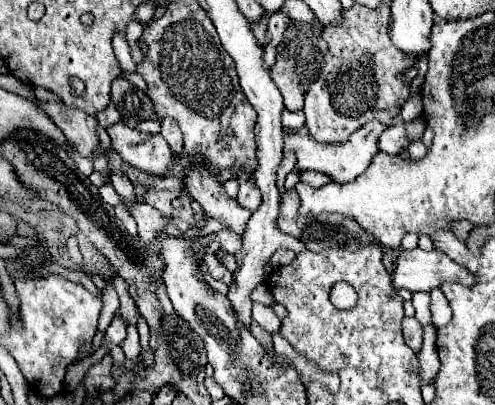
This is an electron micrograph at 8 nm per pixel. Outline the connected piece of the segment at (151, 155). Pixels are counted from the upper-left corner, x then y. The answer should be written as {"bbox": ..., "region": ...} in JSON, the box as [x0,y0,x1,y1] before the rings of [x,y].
{"bbox":[106,121,174,175],"region":[[[122,121],[110,125],[106,131],[112,139],[112,147],[126,163],[154,175],[164,175],[168,171],[166,167],[172,165],[174,153],[160,133],[142,133],[138,129],[126,127]]]}

